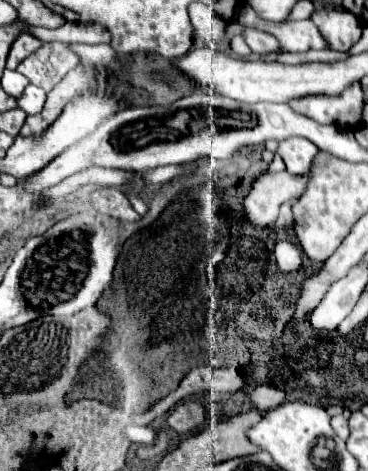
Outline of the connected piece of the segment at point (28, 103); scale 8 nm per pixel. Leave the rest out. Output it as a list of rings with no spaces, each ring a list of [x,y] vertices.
[[[28,84],[24,94],[18,98],[18,106],[26,110],[26,114],[42,112],[42,104],[44,104],[44,92],[34,84]]]

